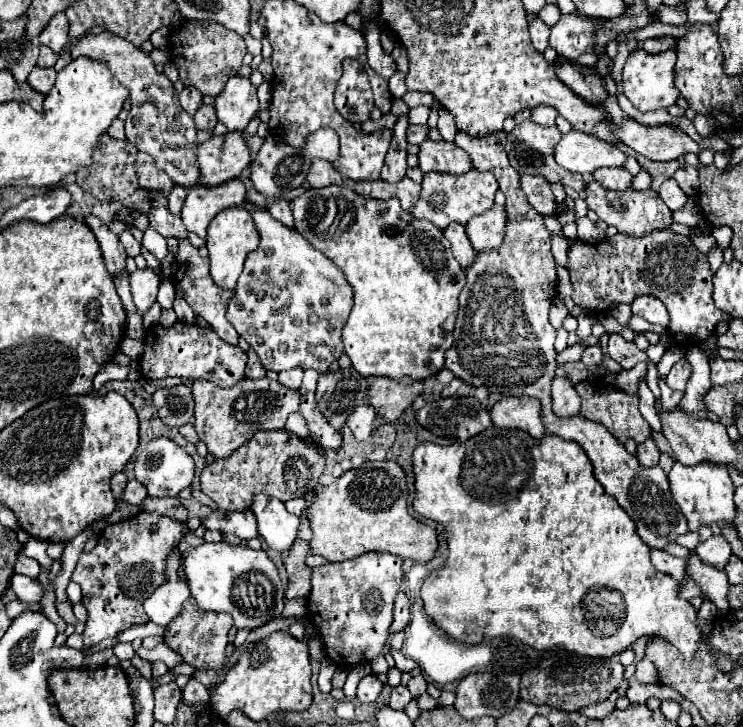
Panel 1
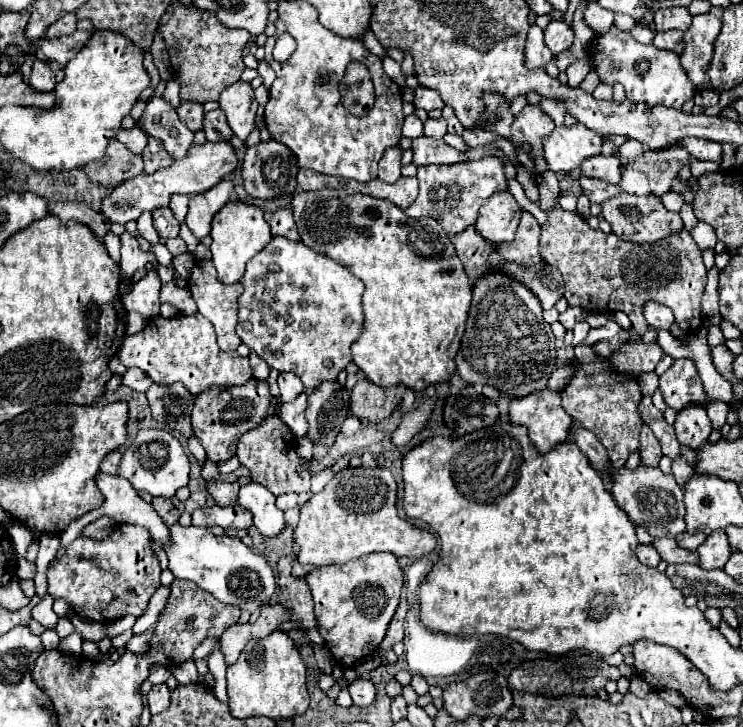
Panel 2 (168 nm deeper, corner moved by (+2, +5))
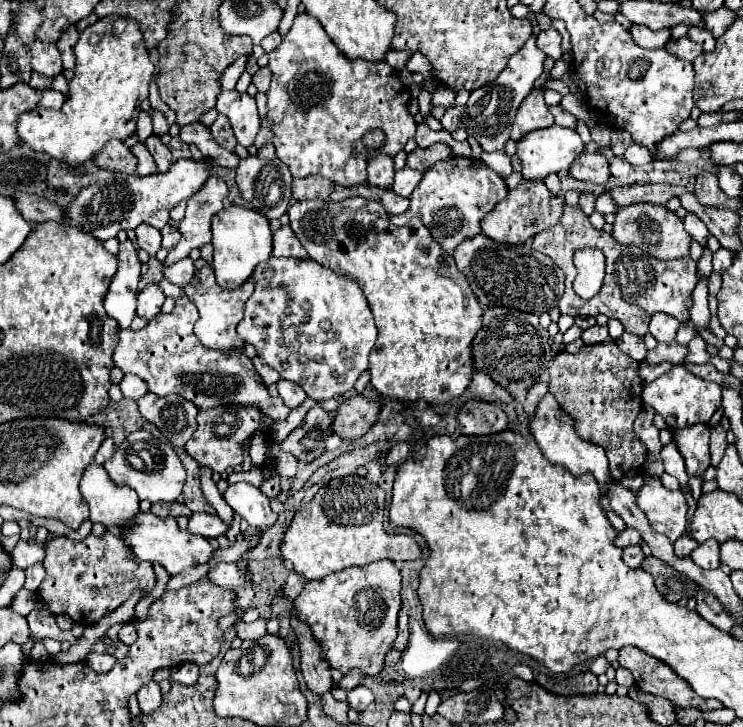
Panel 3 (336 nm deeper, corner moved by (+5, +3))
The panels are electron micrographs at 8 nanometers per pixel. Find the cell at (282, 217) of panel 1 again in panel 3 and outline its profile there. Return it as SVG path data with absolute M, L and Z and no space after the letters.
M283 224L279 230L273 232L273 254L275 256L295 256L295 258L307 258L307 252L295 238L289 224Z

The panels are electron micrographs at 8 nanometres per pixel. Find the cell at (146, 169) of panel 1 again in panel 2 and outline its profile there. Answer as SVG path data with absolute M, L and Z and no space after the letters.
M148 138L148 146L144 148L144 172L152 174L156 170L162 170L166 166L172 164L172 156L166 152L166 148L162 148L162 142L156 138Z

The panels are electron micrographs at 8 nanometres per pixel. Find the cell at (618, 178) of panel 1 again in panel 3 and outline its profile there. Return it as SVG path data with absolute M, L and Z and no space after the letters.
M589 152L579 154L579 158L575 158L575 162L571 164L569 174L577 180L587 180L593 184L607 184L611 178L607 158L597 152L595 154L589 154Z

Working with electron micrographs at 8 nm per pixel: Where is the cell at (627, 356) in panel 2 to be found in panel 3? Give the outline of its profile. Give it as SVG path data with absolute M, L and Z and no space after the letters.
M659 342L653 350L647 352L645 356L645 364L661 364L661 362L671 362L671 364L681 364L683 358L687 354L687 346L679 346L675 342L663 344Z

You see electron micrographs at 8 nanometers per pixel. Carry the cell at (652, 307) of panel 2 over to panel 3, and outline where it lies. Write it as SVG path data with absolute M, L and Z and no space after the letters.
M655 312L649 322L649 332L655 336L657 342L671 342L675 338L675 332L679 326L681 324L677 318L673 318L665 312Z

